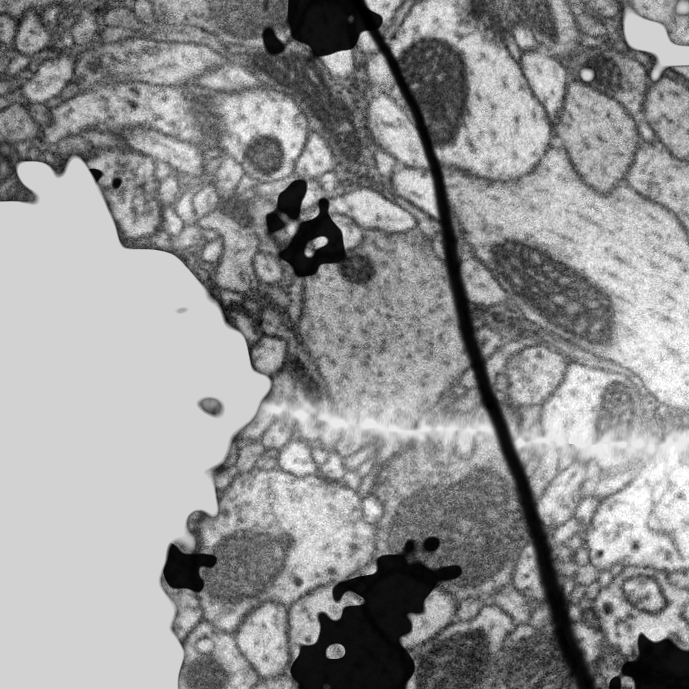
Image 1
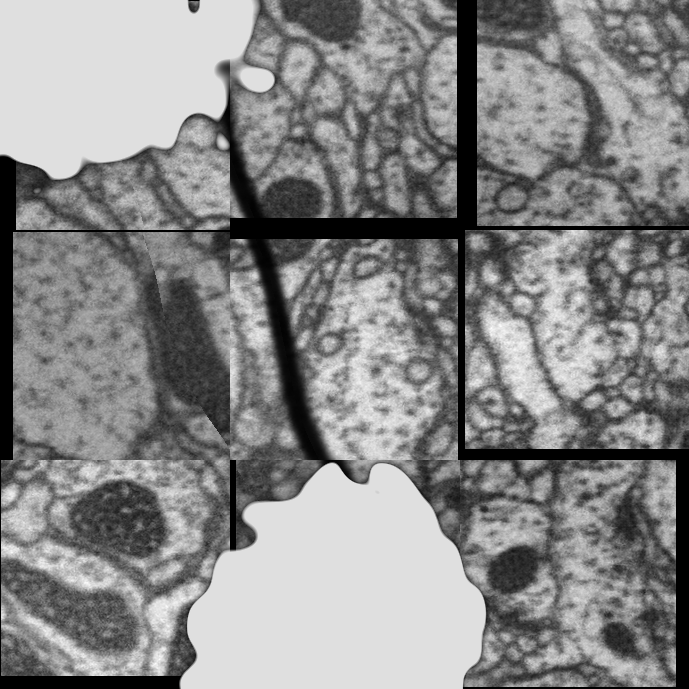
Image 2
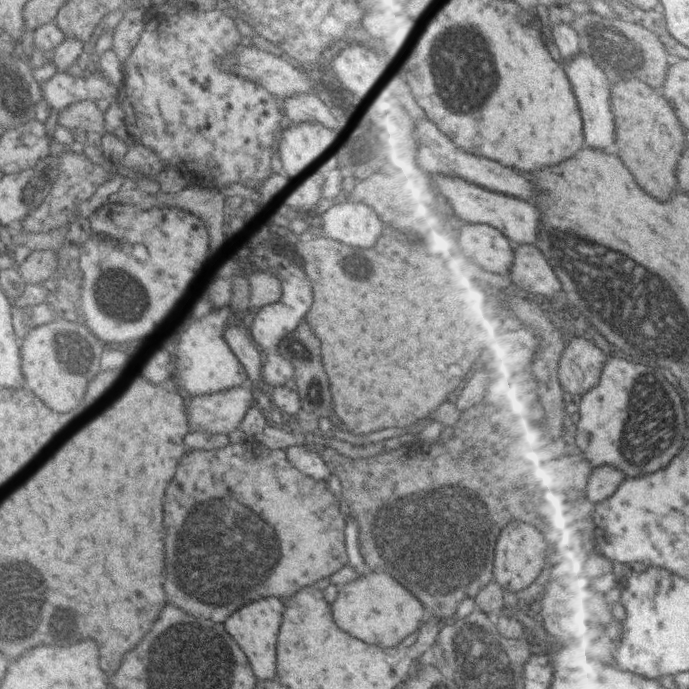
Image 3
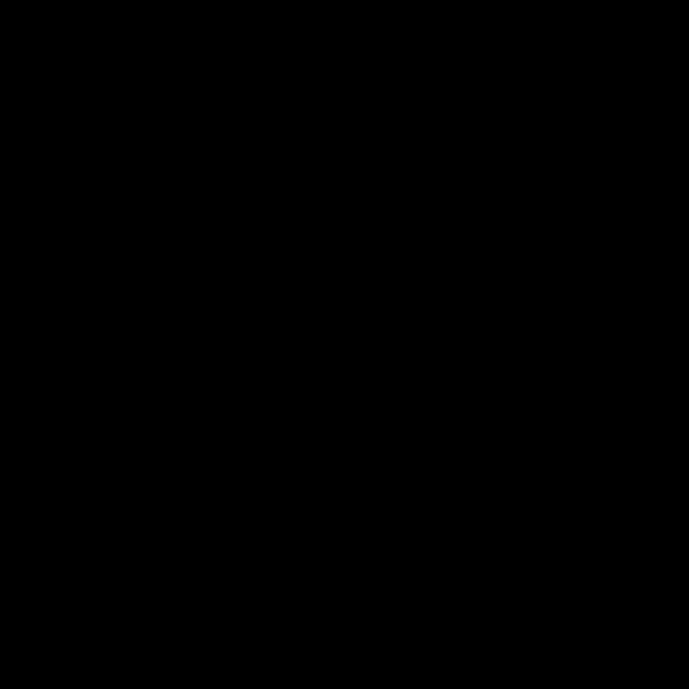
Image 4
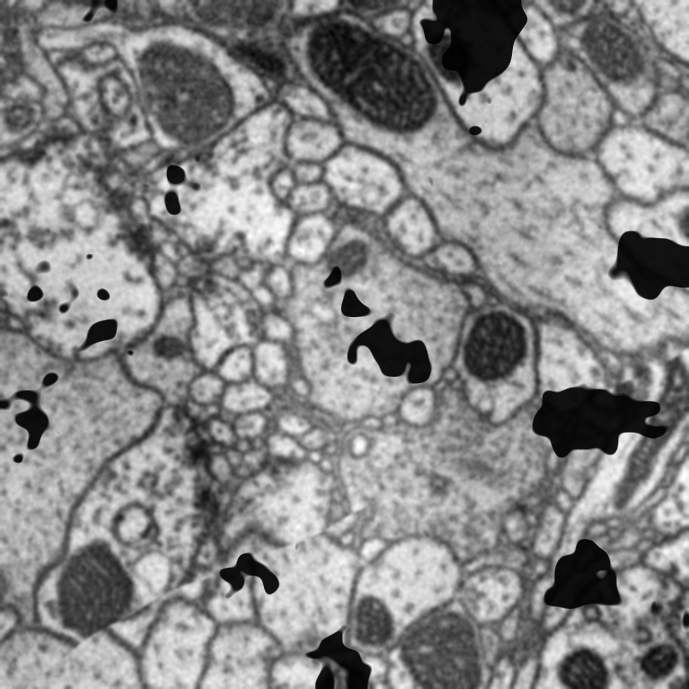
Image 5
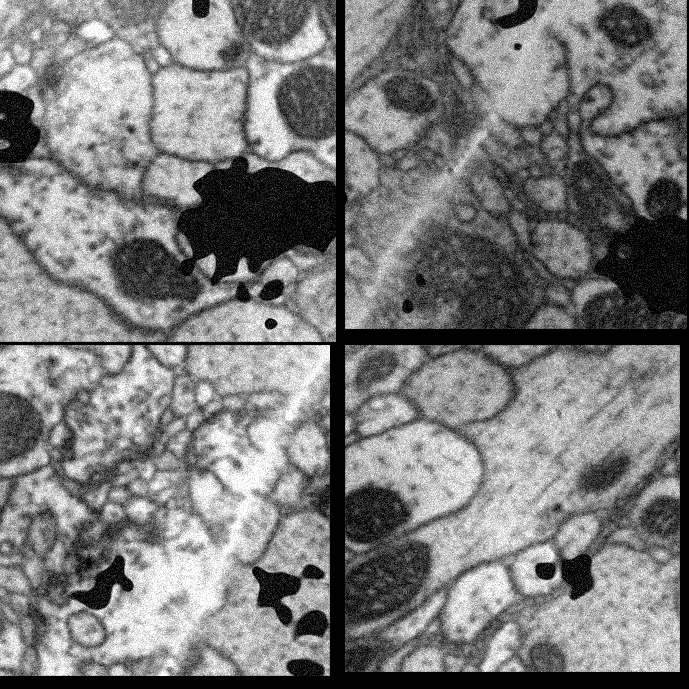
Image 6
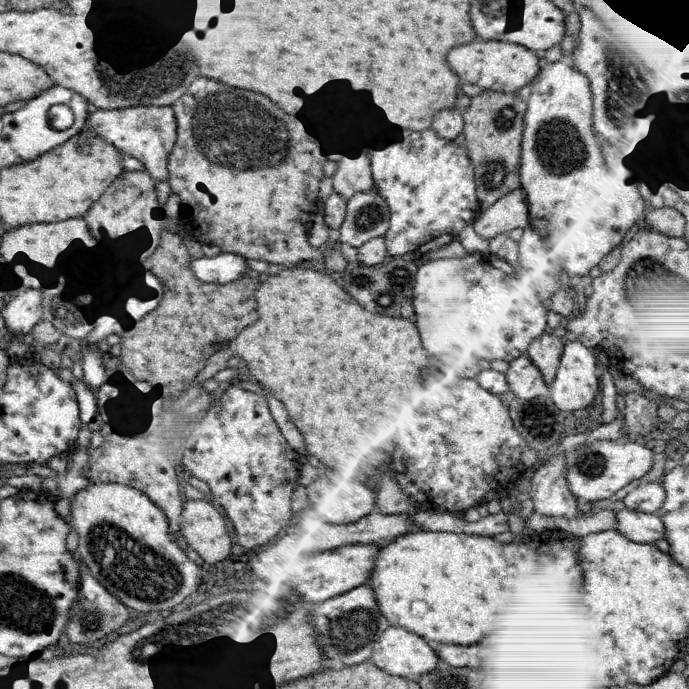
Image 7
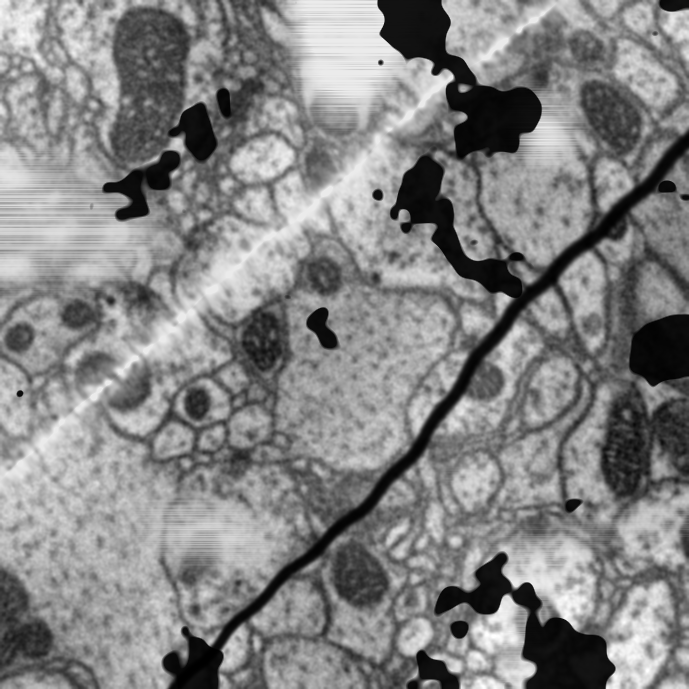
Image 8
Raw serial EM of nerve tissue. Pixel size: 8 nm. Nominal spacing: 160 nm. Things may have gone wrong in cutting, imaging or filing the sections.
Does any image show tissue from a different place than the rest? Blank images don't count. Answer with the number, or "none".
2

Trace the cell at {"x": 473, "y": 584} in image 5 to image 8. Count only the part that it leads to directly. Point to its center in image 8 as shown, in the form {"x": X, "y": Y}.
{"x": 475, "y": 479}

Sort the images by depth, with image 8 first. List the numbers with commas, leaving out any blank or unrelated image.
8, 7, 3, 1, 6, 5

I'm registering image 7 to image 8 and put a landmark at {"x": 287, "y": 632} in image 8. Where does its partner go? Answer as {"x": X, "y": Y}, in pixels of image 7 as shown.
{"x": 101, "y": 172}

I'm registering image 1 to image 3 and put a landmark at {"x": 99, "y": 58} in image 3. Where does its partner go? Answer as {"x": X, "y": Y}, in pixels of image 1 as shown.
{"x": 47, "y": 66}

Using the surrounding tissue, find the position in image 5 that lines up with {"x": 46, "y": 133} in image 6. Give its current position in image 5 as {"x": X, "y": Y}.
{"x": 220, "y": 481}

